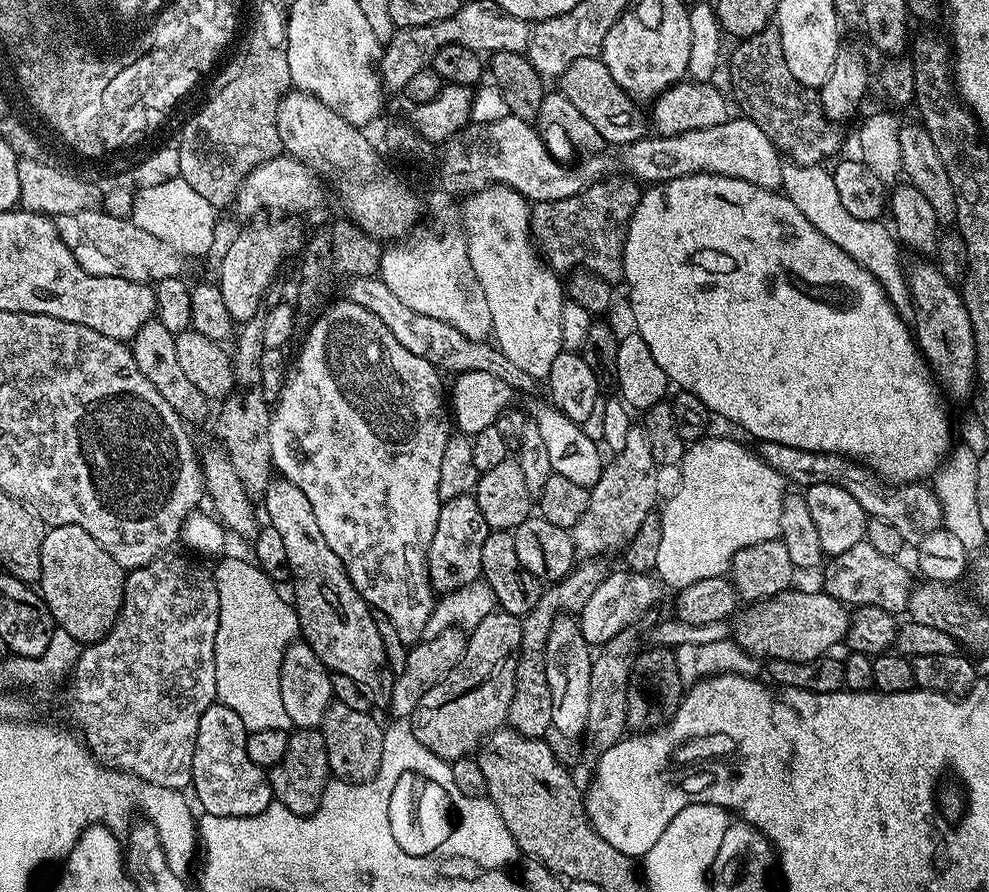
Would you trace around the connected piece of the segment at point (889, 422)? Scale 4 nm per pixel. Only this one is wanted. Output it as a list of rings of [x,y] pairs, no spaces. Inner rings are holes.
[[[713,172],[661,180],[645,187],[624,233],[622,280],[628,283],[628,300],[632,303],[632,320],[636,323],[635,335],[650,346],[650,354],[654,354],[658,366],[666,370],[669,381],[677,389],[702,398],[709,412],[737,424],[742,431],[753,436],[753,441],[778,442],[803,452],[835,452],[867,464],[881,480],[890,484],[927,481],[948,459],[954,440],[950,436],[948,412],[944,409],[945,397],[928,361],[914,343],[913,329],[904,325],[907,324],[905,317],[893,308],[875,276],[854,262],[850,254],[834,246],[826,234],[820,234],[783,191],[754,186],[742,182],[742,178]]]

